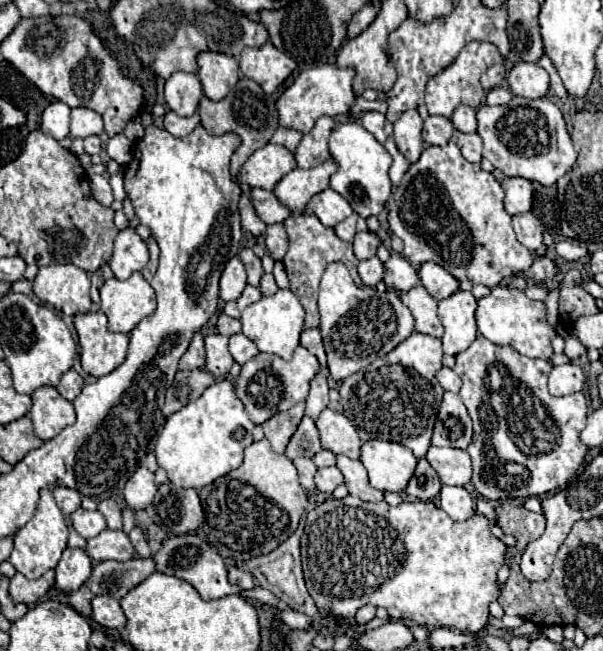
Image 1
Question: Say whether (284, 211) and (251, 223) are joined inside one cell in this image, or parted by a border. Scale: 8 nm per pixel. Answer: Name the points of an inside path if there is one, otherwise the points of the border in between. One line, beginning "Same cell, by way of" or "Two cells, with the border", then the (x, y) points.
Two cells, with the border (248, 191), (250, 194), (250, 198), (252, 199), (253, 207), (257, 212), (257, 215), (259, 215), (261, 221), (264, 221), (268, 226)

